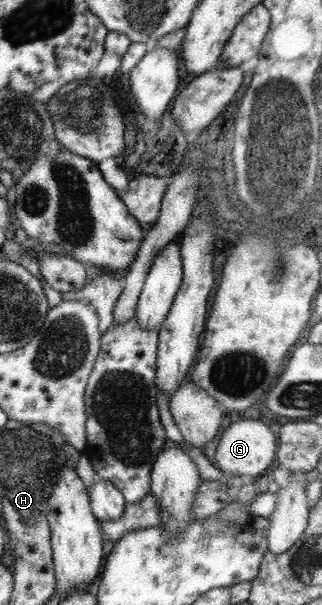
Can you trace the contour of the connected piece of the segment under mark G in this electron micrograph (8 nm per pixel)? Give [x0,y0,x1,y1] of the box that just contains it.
[214,420,276,480]

